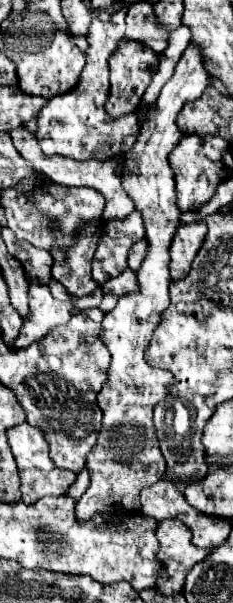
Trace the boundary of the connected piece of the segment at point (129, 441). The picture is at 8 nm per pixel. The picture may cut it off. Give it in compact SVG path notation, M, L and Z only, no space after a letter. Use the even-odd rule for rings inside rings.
M191 40L175 68L173 78L163 86L155 110L151 110L151 114L147 114L147 122L141 124L139 142L135 142L135 146L125 154L121 182L123 190L135 202L135 208L143 214L149 250L141 268L137 270L139 290L119 298L117 306L107 312L101 322L103 342L111 352L111 368L107 384L97 394L97 404L103 410L103 426L97 444L87 454L91 486L77 502L75 514L79 520L89 520L95 514L141 512L139 492L147 488L147 482L151 486L165 476L165 462L153 426L153 408L157 402L165 400L171 374L147 366L145 350L151 342L155 326L159 324L161 312L169 306L169 246L181 222L175 198L175 176L169 164L169 154L181 140L175 118L187 102L201 98L207 86L209 74L203 64L201 48Z

